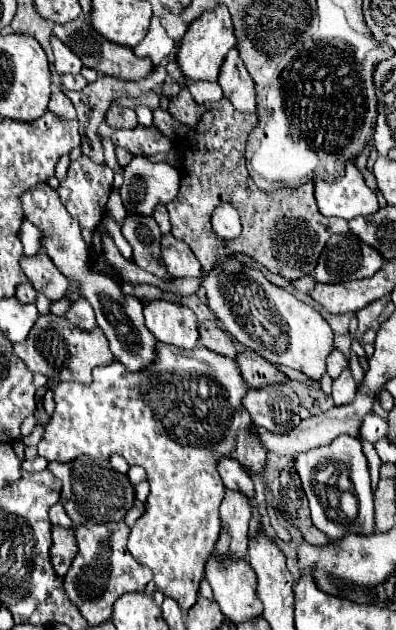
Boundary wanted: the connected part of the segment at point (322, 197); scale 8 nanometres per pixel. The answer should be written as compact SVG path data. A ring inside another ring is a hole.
M347 163L345 175L335 183L315 181L315 201L321 215L347 221L359 215L373 215L379 209L375 193L365 185L363 173L353 163Z

